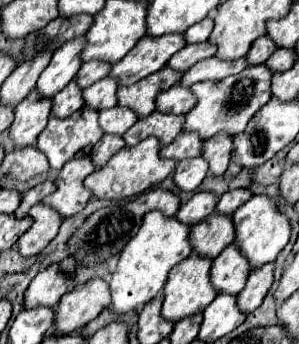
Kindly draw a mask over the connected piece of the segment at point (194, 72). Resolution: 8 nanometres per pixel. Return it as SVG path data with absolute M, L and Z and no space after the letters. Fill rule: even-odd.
M208 57L200 63L196 63L192 69L188 69L180 81L180 85L190 87L198 81L220 81L228 75L236 75L242 69L246 69L246 57L244 59L234 59L234 61L224 61L224 59L216 59L216 57Z

